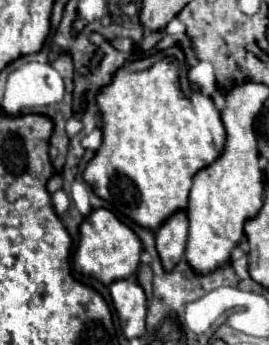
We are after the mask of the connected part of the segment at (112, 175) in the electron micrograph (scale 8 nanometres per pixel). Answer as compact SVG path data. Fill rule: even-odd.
M171 48L127 62L117 68L111 82L97 92L95 100L101 112L103 142L83 172L85 182L99 198L109 202L113 212L151 230L157 230L167 216L187 206L193 174L211 164L225 146L225 128L213 100L201 90L181 90L179 54L181 50Z

